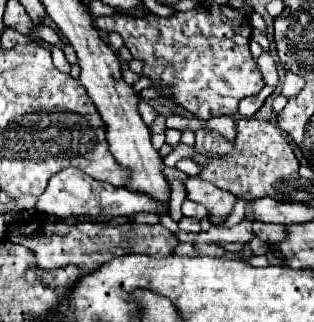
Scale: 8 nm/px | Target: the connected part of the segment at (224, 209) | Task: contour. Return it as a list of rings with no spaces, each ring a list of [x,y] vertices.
[[[199,176],[187,178],[185,188],[187,188],[189,200],[201,202],[207,208],[207,214],[209,214],[209,220],[213,226],[221,226],[229,218],[233,204],[237,200],[231,192],[221,190],[221,188],[201,180]]]

